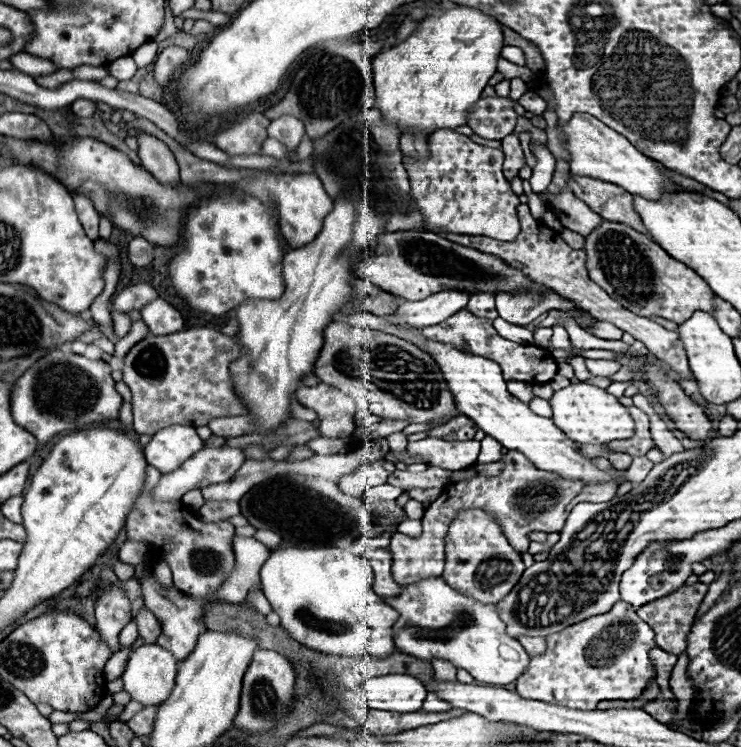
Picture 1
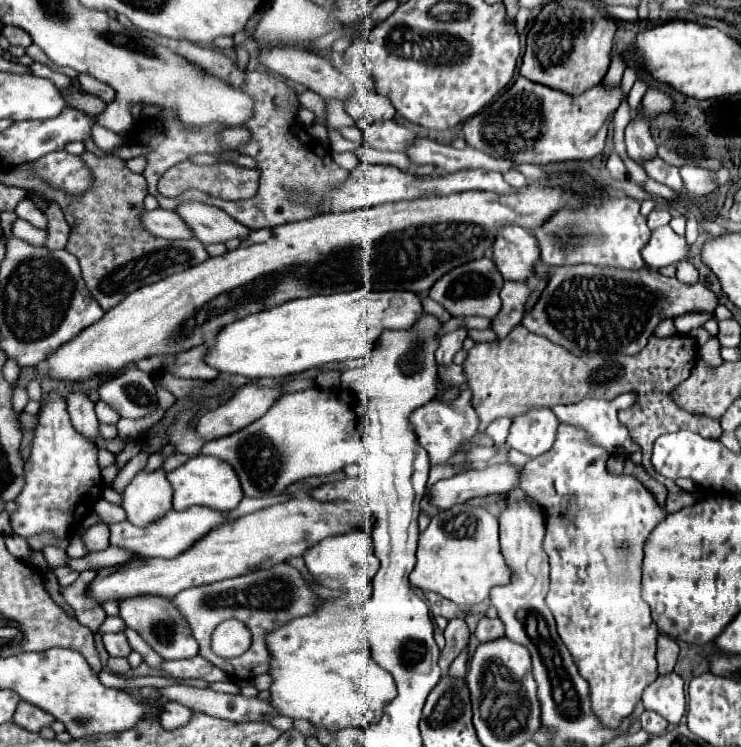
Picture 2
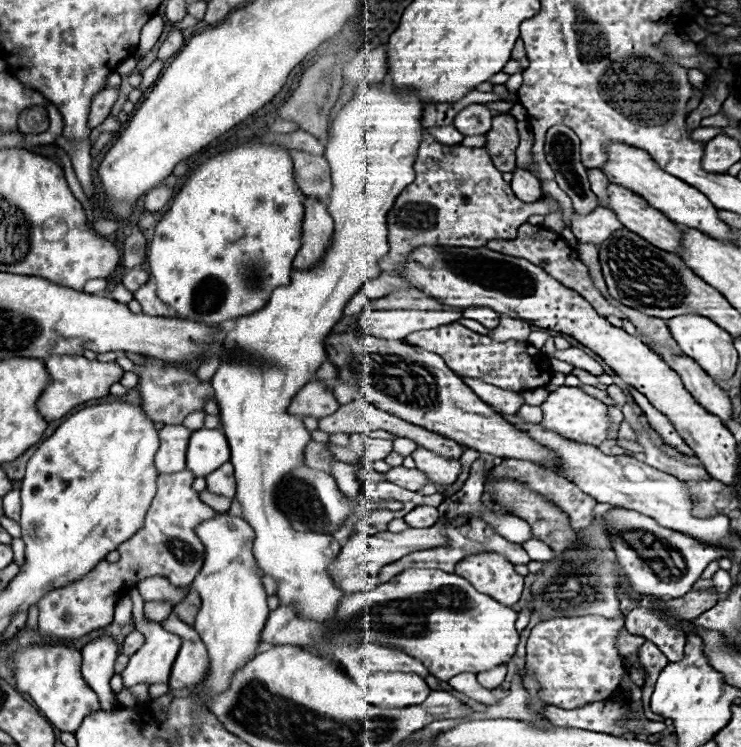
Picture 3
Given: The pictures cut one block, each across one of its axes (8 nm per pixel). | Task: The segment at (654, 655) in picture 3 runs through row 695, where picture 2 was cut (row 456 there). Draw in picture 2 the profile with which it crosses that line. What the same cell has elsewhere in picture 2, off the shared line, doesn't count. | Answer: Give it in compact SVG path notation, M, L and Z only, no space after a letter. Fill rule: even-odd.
M516 326L508 338L494 342L474 344L464 362L464 374L468 376L468 386L472 390L472 406L480 416L480 432L500 416L518 416L520 412L528 412L528 408L544 406L550 408L554 404L576 404L588 398L614 400L622 392L636 392L636 402L618 412L618 420L628 428L632 440L642 446L642 464L644 468L668 488L666 510L676 512L686 506L692 506L696 498L688 492L682 492L672 480L656 474L652 470L652 444L658 436L666 432L692 430L702 438L720 438L722 428L718 420L710 420L704 416L692 416L684 410L678 410L672 404L668 392L684 382L694 368L698 358L698 342L686 334L674 334L668 338L658 338L652 334L644 350L636 356L628 356L628 366L604 366L602 358L578 358L562 346L550 342L544 336L528 332L524 326ZM644 382L644 384L642 384ZM650 386L650 392L646 390Z

